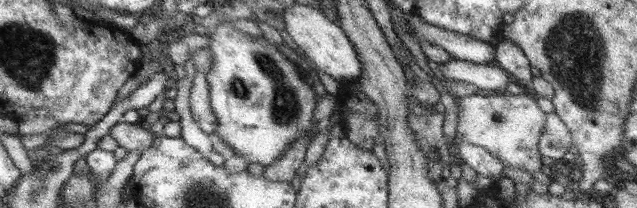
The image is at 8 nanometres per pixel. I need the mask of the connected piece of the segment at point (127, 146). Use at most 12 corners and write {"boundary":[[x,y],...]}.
{"boundary":[[124,120],[110,129],[109,136],[126,151],[143,153],[156,137],[141,122]]}

